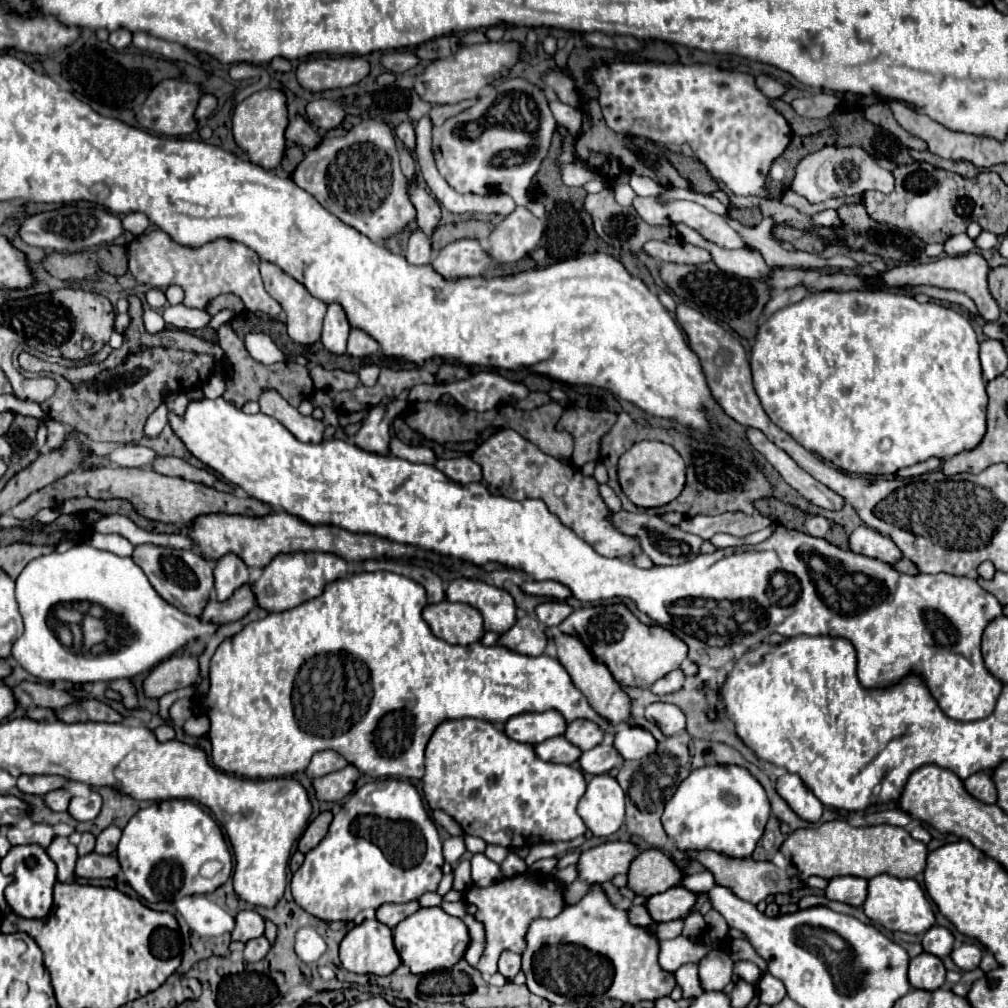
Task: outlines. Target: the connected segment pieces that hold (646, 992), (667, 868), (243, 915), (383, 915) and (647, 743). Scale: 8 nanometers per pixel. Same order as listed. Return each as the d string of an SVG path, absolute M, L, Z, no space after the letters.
M591 886L589 894L581 902L565 906L557 918L533 920L527 934L527 950L523 952L523 972L527 976L527 988L535 996L541 996L553 1004L589 1004L603 1002L607 998L635 1004L641 1000L657 1000L671 994L675 988L673 974L659 968L657 952L659 944L653 936L649 936L647 928L629 924L627 912L611 906L599 886Z
M643 850L633 858L627 878L627 888L649 898L677 886L681 880L681 872L675 862L661 850Z
M243 910L237 914L235 918L235 930L231 932L231 940L239 940L239 942L249 942L253 938L263 936L265 930L265 922L263 918L253 912L253 910Z
M407 902L407 904L385 904L377 908L377 920L389 928L395 928L401 920L411 916L413 912L419 910L417 902Z
M627 726L615 732L613 748L623 760L637 760L651 754L657 748L657 740L645 728Z

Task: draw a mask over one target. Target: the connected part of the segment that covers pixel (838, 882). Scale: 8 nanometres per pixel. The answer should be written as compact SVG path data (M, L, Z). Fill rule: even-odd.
M837 876L837 878L829 880L829 884L825 888L825 896L829 900L839 900L839 902L847 902L851 906L861 906L865 900L865 890L867 890L865 878Z

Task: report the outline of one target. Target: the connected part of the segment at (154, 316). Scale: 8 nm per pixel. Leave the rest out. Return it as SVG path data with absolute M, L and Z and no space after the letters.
M145 310L143 324L145 324L145 330L149 334L157 334L157 332L165 330L165 320L161 318L161 314L157 310Z

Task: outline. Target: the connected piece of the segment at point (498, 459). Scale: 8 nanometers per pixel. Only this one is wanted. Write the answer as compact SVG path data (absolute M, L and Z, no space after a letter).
M501 430L493 434L473 452L471 458L483 466L483 482L493 494L501 494L513 500L541 498L565 526L569 526L601 556L627 558L639 552L635 538L619 534L613 524L605 520L609 508L599 496L595 478L587 478L573 464L565 464L541 452L533 442L525 440L515 430Z

